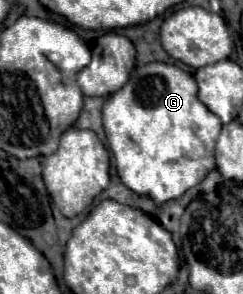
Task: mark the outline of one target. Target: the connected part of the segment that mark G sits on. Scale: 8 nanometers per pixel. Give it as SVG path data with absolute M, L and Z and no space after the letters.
M148 63L142 67L138 65L132 71L126 87L110 95L108 101L104 103L102 121L104 121L106 139L114 155L122 183L134 193L148 195L156 203L166 203L170 199L178 199L188 189L202 183L204 177L212 169L216 169L214 147L216 147L216 139L220 135L222 123L204 103L198 101L196 93L198 93L198 87L190 73L168 63Z

